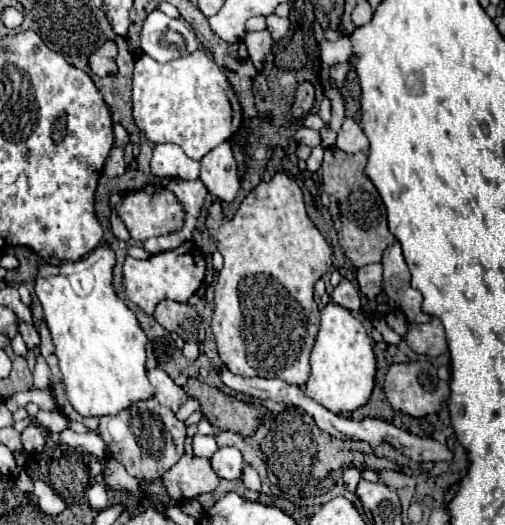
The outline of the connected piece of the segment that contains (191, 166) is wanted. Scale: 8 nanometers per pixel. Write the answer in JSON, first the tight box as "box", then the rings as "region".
{"box":[150,143,200,179],"region":[[[164,143],[154,147],[150,161],[150,171],[156,177],[174,177],[174,179],[198,179],[200,163],[190,159],[178,145]]]}

